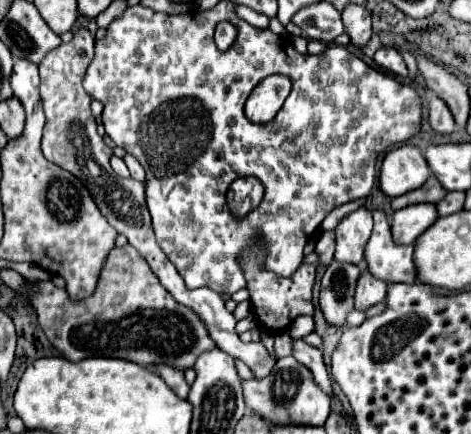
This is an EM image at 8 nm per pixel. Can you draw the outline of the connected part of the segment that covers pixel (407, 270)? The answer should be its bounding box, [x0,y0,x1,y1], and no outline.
[365,209,417,283]

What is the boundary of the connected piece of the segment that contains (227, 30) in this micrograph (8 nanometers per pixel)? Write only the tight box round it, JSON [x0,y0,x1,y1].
[215,21,237,51]

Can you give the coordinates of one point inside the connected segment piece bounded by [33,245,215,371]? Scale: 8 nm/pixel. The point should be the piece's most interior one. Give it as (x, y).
(128, 297)

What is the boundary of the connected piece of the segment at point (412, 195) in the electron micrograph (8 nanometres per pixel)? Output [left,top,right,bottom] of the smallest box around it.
[393,175,447,211]

